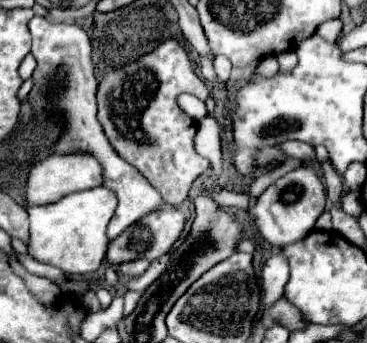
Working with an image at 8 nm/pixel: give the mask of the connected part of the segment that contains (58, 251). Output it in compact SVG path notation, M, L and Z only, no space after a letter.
M100 186L60 198L56 204L32 206L30 212L30 254L44 262L58 266L62 272L72 276L84 276L96 272L108 250L106 226L116 210L116 194Z

